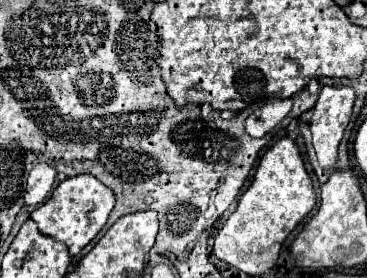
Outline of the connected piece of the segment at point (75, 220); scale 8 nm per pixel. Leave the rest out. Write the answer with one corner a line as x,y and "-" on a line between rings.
75,175
65,179
59,187
55,187
51,197
31,213
31,219
37,223
41,233
65,243
69,247
69,255
75,257
103,229
113,205
113,191
107,185
103,185
97,177

